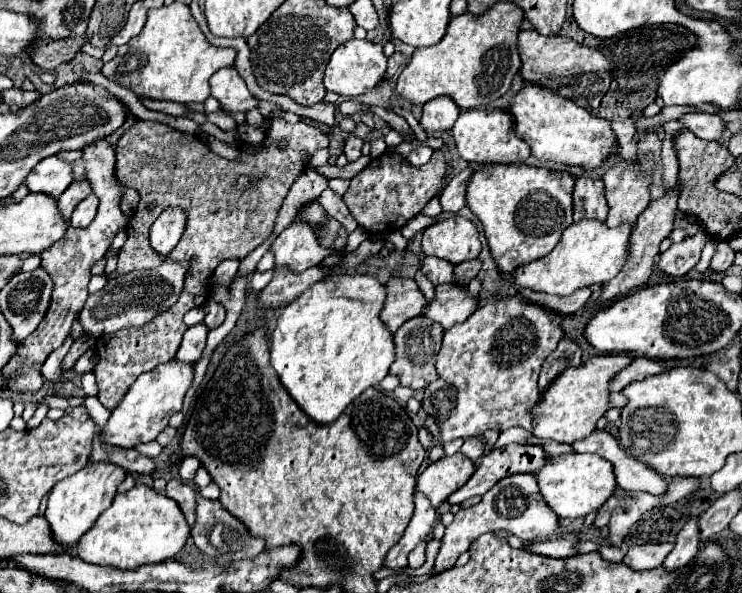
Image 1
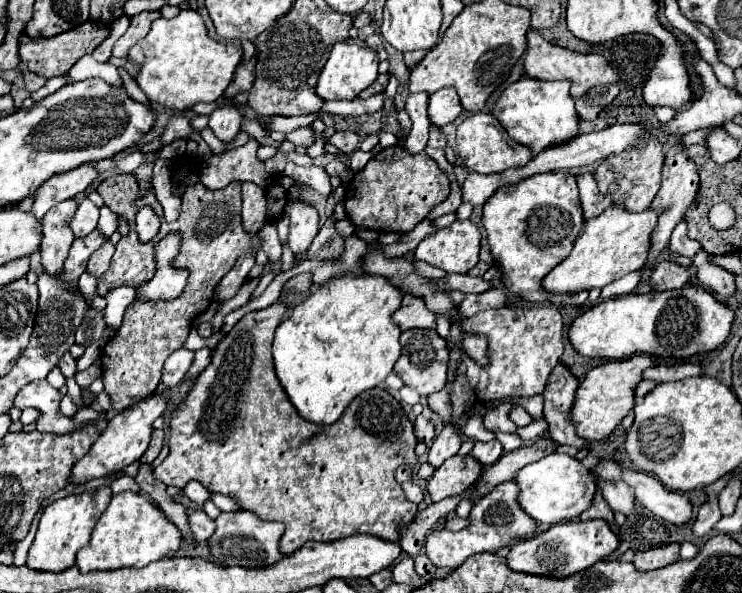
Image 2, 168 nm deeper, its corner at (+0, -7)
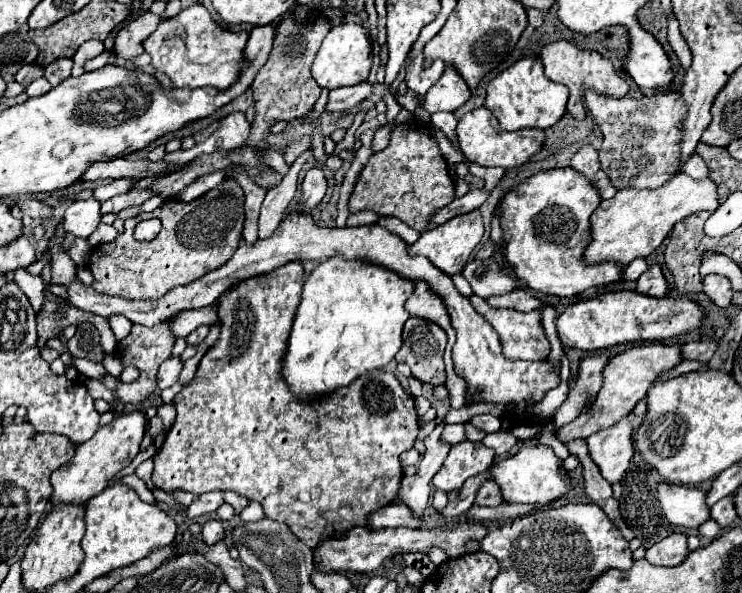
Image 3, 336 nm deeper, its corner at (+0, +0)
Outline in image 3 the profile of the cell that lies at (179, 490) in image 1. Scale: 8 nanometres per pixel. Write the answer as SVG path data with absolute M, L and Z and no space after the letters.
M207 521L203 525L201 537L203 537L203 543L205 545L215 545L217 541L221 541L225 537L225 529L223 529L221 521Z

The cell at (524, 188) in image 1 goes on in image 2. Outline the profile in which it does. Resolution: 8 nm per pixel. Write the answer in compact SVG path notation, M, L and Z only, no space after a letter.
M563 172L535 174L517 184L497 188L483 206L483 226L493 262L503 272L503 284L511 294L533 304L555 306L581 306L588 299L589 292L585 290L581 296L561 296L541 290L541 278L571 252L583 226L575 176Z

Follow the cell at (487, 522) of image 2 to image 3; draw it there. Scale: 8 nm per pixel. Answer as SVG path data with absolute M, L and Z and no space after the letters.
M489 479L485 481L475 495L475 505L487 505L487 507L497 507L499 503L503 503L503 499L499 497L499 487Z

